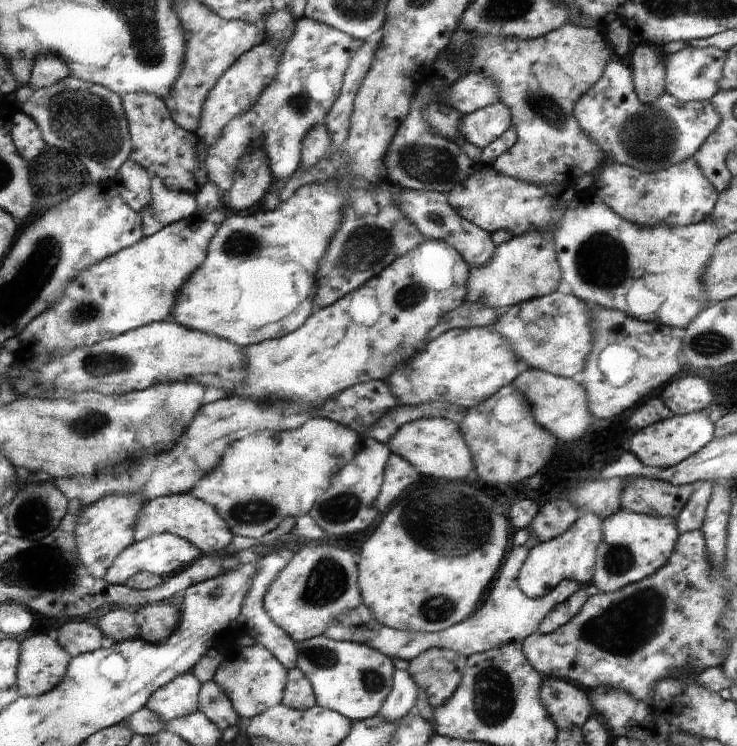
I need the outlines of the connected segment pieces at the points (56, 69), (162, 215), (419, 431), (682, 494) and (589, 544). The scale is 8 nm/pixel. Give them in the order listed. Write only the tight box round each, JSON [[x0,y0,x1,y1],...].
[[30,52,72,88],[142,176,197,237],[387,417,478,480],[621,477,692,518],[517,514,602,599]]

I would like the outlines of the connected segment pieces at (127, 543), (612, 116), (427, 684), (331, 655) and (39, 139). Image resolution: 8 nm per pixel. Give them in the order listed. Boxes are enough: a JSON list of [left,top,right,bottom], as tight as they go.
[[78,494,148,578],[574,58,721,172],[407,647,466,708],[297,635,395,721],[13,109,46,162]]

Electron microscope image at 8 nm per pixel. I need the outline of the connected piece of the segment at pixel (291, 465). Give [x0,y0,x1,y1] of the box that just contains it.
[190,418,358,539]

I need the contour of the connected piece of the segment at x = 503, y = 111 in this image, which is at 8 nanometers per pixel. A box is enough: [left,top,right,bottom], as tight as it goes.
[461,102,514,148]

